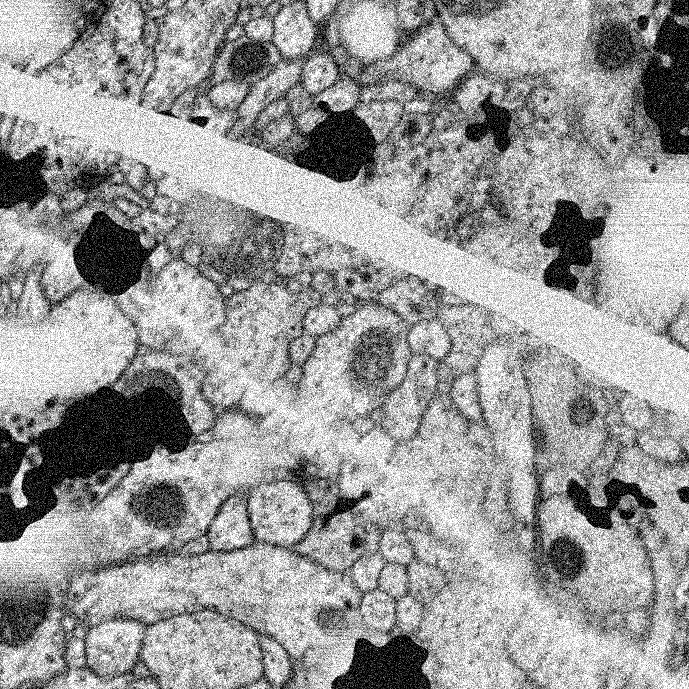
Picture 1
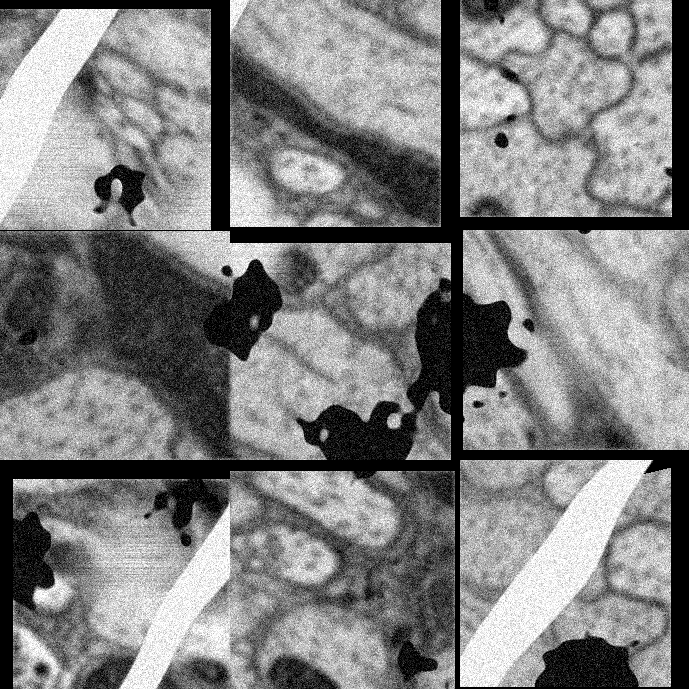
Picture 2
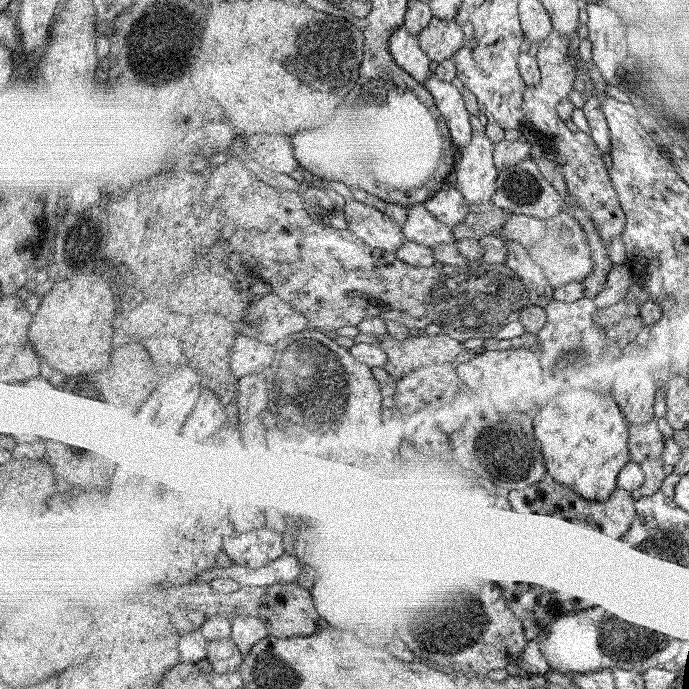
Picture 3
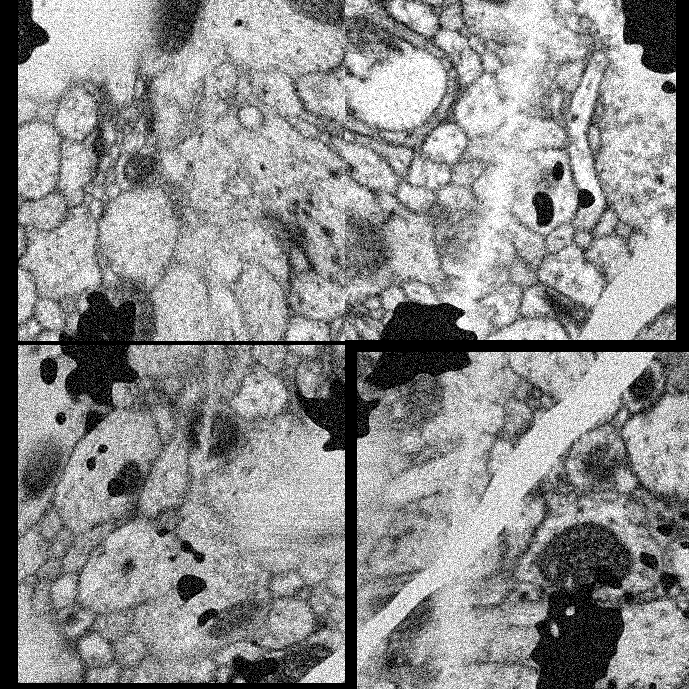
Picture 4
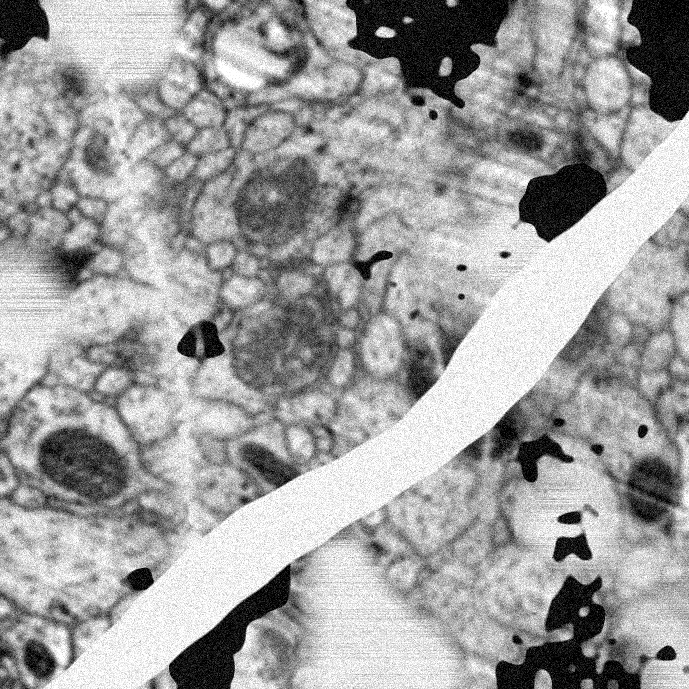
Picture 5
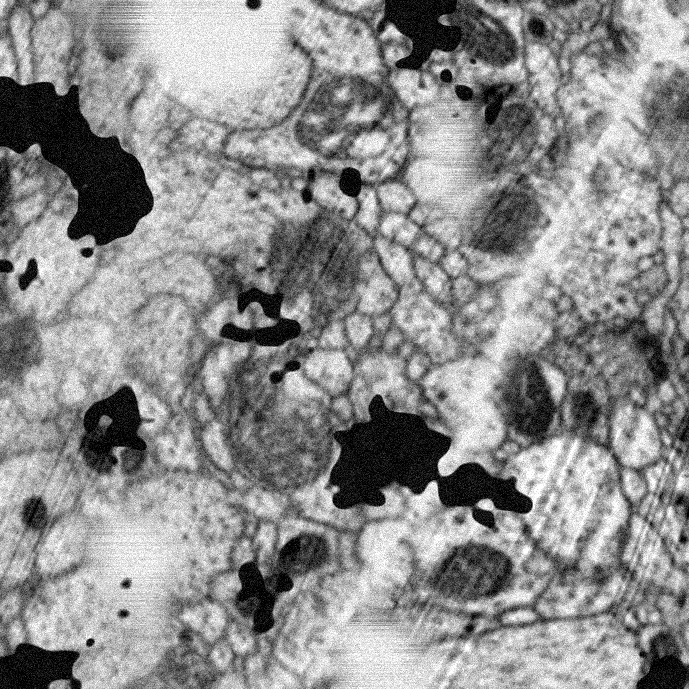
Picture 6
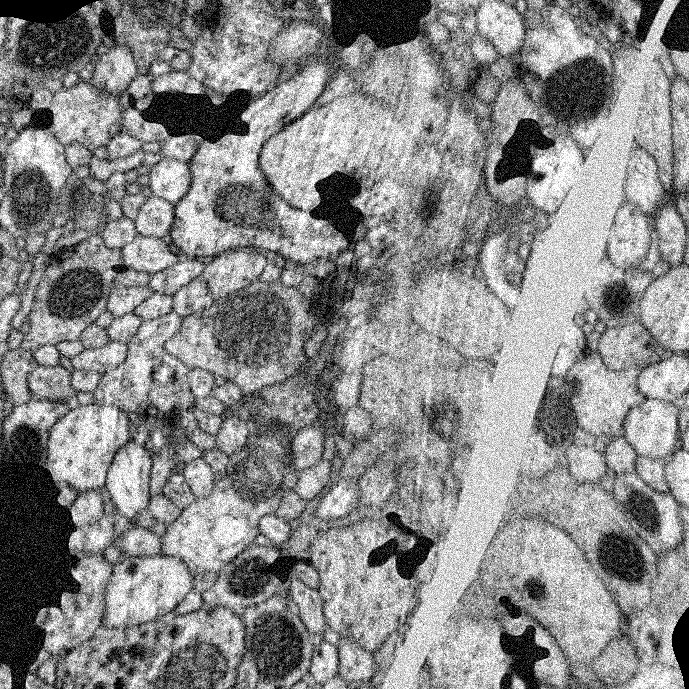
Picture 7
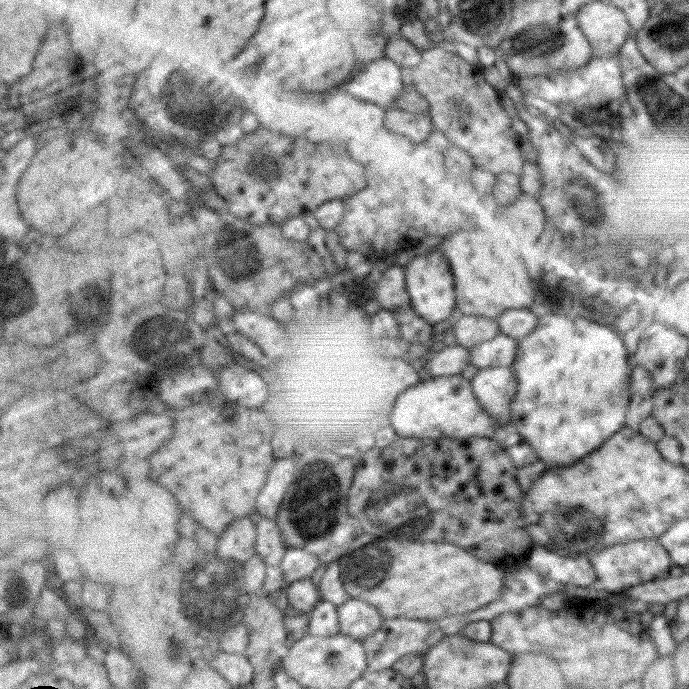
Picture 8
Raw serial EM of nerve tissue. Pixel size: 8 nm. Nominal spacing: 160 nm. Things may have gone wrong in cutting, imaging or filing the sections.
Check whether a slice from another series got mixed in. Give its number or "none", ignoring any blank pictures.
2

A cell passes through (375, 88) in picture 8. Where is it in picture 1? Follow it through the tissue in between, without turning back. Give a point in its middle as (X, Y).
(294, 33)

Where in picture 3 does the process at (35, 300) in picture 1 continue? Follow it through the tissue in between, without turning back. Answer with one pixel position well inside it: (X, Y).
(645, 445)

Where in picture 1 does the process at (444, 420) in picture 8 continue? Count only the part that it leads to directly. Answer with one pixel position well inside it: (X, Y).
(280, 515)

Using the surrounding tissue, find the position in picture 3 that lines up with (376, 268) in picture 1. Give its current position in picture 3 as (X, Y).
(318, 292)

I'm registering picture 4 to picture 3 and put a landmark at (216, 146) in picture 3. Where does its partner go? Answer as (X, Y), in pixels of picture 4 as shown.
(230, 90)

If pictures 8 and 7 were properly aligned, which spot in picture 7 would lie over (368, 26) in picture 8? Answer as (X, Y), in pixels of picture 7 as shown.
(152, 213)

